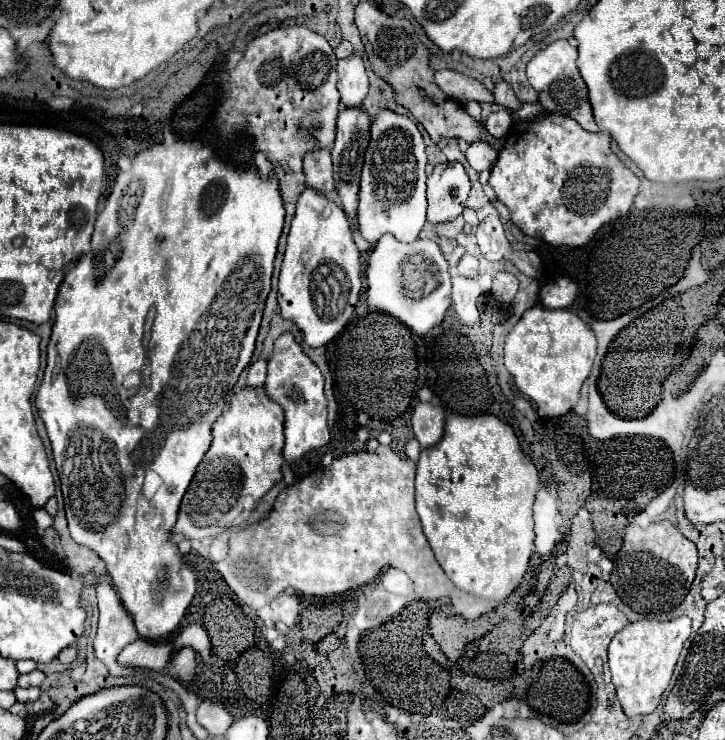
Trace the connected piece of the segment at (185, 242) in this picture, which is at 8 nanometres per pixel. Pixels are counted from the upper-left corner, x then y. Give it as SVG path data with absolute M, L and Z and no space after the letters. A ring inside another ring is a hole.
M182 138L170 146L154 144L148 150L136 154L136 158L132 160L130 172L116 176L116 182L106 200L106 206L96 218L96 228L92 236L92 252L84 254L78 260L78 264L68 270L60 286L56 306L54 306L56 318L52 326L52 338L48 344L48 364L44 370L44 380L36 392L34 404L40 412L40 418L46 424L46 430L52 442L54 462L62 482L70 534L74 542L94 550L104 560L106 572L112 578L112 586L116 588L124 610L132 616L140 638L152 640L152 638L162 638L174 632L178 624L182 622L186 608L190 606L196 594L196 574L190 570L188 564L182 562L178 546L168 540L168 530L172 532L182 496L188 490L188 484L192 482L192 476L200 460L204 458L204 454L208 452L212 444L212 424L222 414L222 404L226 404L226 394L232 390L240 372L248 366L252 358L264 304L270 292L272 266L274 266L274 256L276 256L278 238L282 234L282 226L284 226L284 202L282 202L276 174L262 176L254 166L230 164L222 160L212 146L204 144L198 138L194 140ZM148 468L152 468L164 480L164 486L160 488L160 492L156 492L152 500L148 500L142 492L144 472Z

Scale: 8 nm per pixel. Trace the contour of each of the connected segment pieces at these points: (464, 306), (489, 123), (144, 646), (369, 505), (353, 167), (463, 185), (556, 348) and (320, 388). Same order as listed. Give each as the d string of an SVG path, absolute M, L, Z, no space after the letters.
M458 274L452 276L452 302L454 302L458 318L464 324L476 324L478 322L476 298L480 294L484 294L490 286L492 286L490 276L480 276L478 280L468 280L468 278L458 276Z
M500 108L500 110L492 112L492 114L486 118L486 122L484 122L484 128L488 130L488 134L490 134L492 138L496 138L496 140L502 140L502 138L506 136L506 132L508 132L510 124L512 124L510 112L508 112L506 108Z
M134 640L130 642L116 658L118 664L138 668L150 668L150 670L162 670L166 662L170 660L174 652L172 642L164 644L152 644L146 640Z
M378 446L376 452L346 454L346 456L342 456L342 458L332 460L332 464L330 464L328 468L318 468L318 470L314 470L314 472L316 472L316 474L308 477L308 479L301 480L295 485L284 488L284 490L278 494L278 498L276 498L274 506L272 506L270 514L264 518L264 520L268 520L268 522L264 522L264 520L254 522L254 524L250 524L248 528L244 528L242 532L234 534L234 536L228 540L228 554L226 554L226 558L220 560L220 562L214 562L214 564L216 564L214 568L222 574L224 582L230 586L230 590L232 590L244 604L248 604L250 608L262 608L262 606L270 604L270 602L274 600L274 596L278 596L280 592L284 592L284 590L290 588L290 586L292 586L296 592L306 594L306 596L332 596L332 594L342 594L342 592L346 592L346 590L352 590L352 586L368 584L368 582L374 580L384 568L392 566L392 568L404 570L404 572L410 576L410 580L414 582L414 588L416 588L416 592L418 592L418 596L420 596L422 600L450 598L452 604L456 606L458 614L462 614L462 616L468 618L468 620L474 620L474 618L478 618L478 616L482 616L482 614L488 612L488 602L486 602L486 600L468 596L468 592L460 592L460 590L448 580L448 576L444 576L444 570L440 570L440 564L436 564L436 558L432 556L432 548L430 548L430 544L428 544L428 540L426 540L426 536L424 536L424 532L422 532L422 526L420 526L420 520L418 520L418 514L416 514L416 508L414 508L414 472L416 472L416 464L414 464L410 458L400 458L396 452L392 452L390 446Z
M344 108L338 116L338 128L336 128L336 142L332 148L332 160L334 160L334 180L336 180L336 192L342 202L344 212L350 218L352 230L354 230L354 242L356 244L366 244L366 240L356 232L356 192L358 192L358 182L360 182L360 168L364 164L364 152L370 142L370 126L372 118L362 110L362 108Z
M446 162L428 176L428 222L448 222L462 214L470 192L470 178L460 162Z
M540 304L526 310L504 342L504 366L512 374L516 388L536 402L540 418L558 418L576 406L594 356L596 336L588 324L570 310L548 310Z
M284 332L276 344L272 358L268 362L268 378L266 378L266 392L272 396L286 414L284 424L284 458L286 462L300 460L306 452L322 448L328 444L328 424L326 424L326 398L324 398L324 378L318 366L302 352L300 344L294 340L290 332Z

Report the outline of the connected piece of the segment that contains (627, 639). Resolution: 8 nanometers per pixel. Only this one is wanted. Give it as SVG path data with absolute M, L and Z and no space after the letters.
M680 616L668 622L638 620L620 630L608 648L608 664L612 672L612 682L616 686L616 696L626 716L650 714L658 708L664 690L670 684L676 660L684 642L690 636L690 618Z

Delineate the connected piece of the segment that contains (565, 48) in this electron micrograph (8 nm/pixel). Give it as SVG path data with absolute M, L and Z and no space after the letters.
M556 40L552 42L548 48L544 48L542 52L538 52L526 66L526 74L528 74L528 82L530 86L536 90L538 94L538 102L544 110L548 112L558 112L562 116L570 116L574 118L584 130L588 132L598 132L600 128L594 122L594 114L592 114L592 104L588 100L588 88L576 68L576 58L578 52L574 46L570 46L568 40Z

